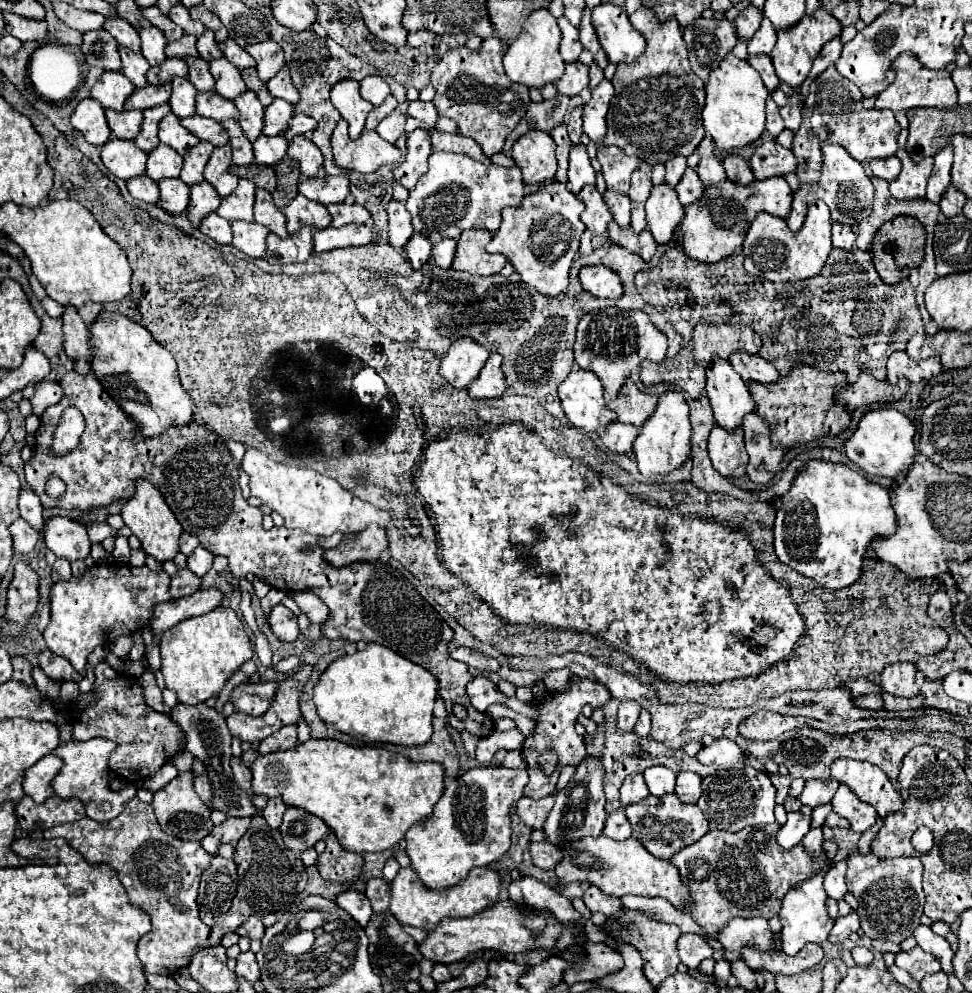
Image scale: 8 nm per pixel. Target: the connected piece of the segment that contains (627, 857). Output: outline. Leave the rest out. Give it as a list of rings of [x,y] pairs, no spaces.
[[[598,836],[598,840],[594,838],[586,838],[586,840],[578,840],[578,844],[570,844],[570,848],[562,848],[562,854],[564,854],[564,860],[554,868],[556,872],[556,884],[554,884],[554,890],[560,892],[562,886],[570,884],[570,882],[590,882],[598,888],[602,888],[604,894],[608,896],[616,896],[616,898],[622,898],[626,894],[636,894],[636,896],[662,896],[666,898],[674,908],[686,912],[686,906],[692,902],[690,900],[690,892],[686,888],[686,884],[680,880],[678,876],[678,868],[670,862],[670,860],[660,860],[656,856],[652,856],[638,840],[630,838],[630,840],[624,840],[624,842],[618,842],[618,840],[610,840],[606,836]]]

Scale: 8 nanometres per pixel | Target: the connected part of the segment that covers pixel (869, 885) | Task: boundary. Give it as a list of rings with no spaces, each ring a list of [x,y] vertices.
[[[850,854],[848,856],[848,870],[846,870],[846,884],[848,890],[858,900],[858,916],[860,928],[868,938],[890,940],[900,944],[902,940],[910,938],[912,932],[920,926],[920,916],[924,914],[924,892],[922,892],[922,862],[916,856],[900,856],[890,860],[878,860],[874,854]]]

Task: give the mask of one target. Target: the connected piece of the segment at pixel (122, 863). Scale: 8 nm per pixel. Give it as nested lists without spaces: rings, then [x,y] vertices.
[[[132,798],[124,812],[106,824],[82,818],[74,824],[60,824],[46,830],[44,838],[64,838],[86,858],[86,862],[108,864],[124,884],[130,902],[148,912],[152,930],[146,932],[138,944],[138,958],[144,972],[172,976],[178,968],[188,966],[198,950],[210,946],[210,926],[202,924],[198,918],[196,896],[200,876],[210,866],[212,856],[200,842],[174,840],[172,836],[166,836],[158,826],[150,804]]]

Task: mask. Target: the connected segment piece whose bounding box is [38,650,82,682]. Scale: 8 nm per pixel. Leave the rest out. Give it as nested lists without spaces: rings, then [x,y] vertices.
[[[42,650],[38,654],[38,666],[44,670],[44,674],[52,680],[74,680],[74,682],[80,682],[82,680],[82,674],[78,674],[66,658],[62,656],[56,656],[52,654],[50,650]]]

